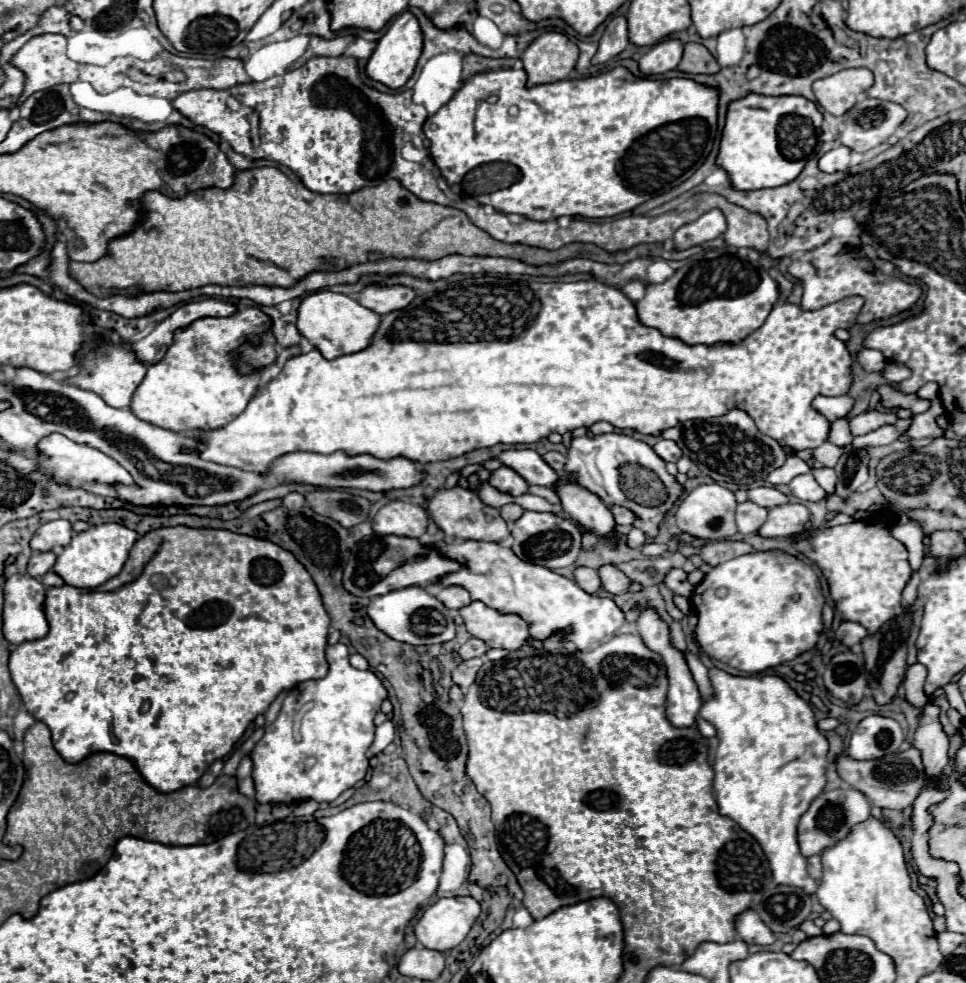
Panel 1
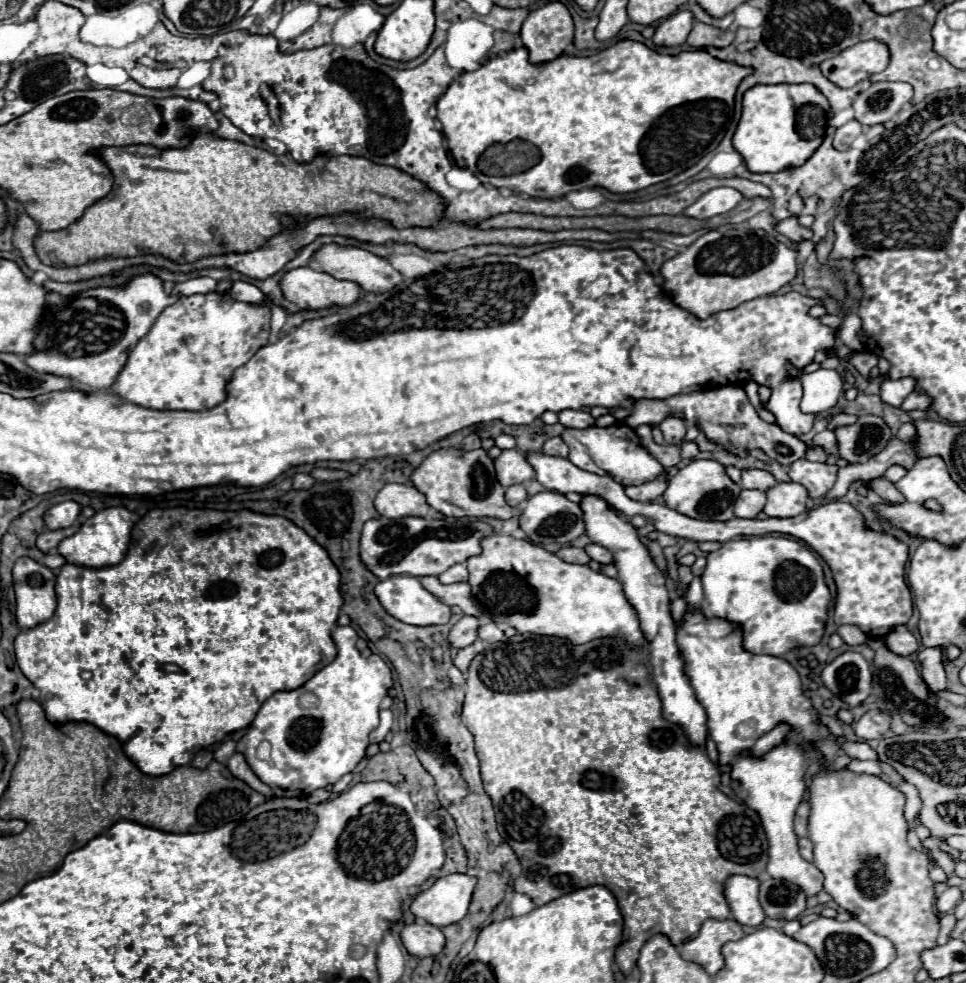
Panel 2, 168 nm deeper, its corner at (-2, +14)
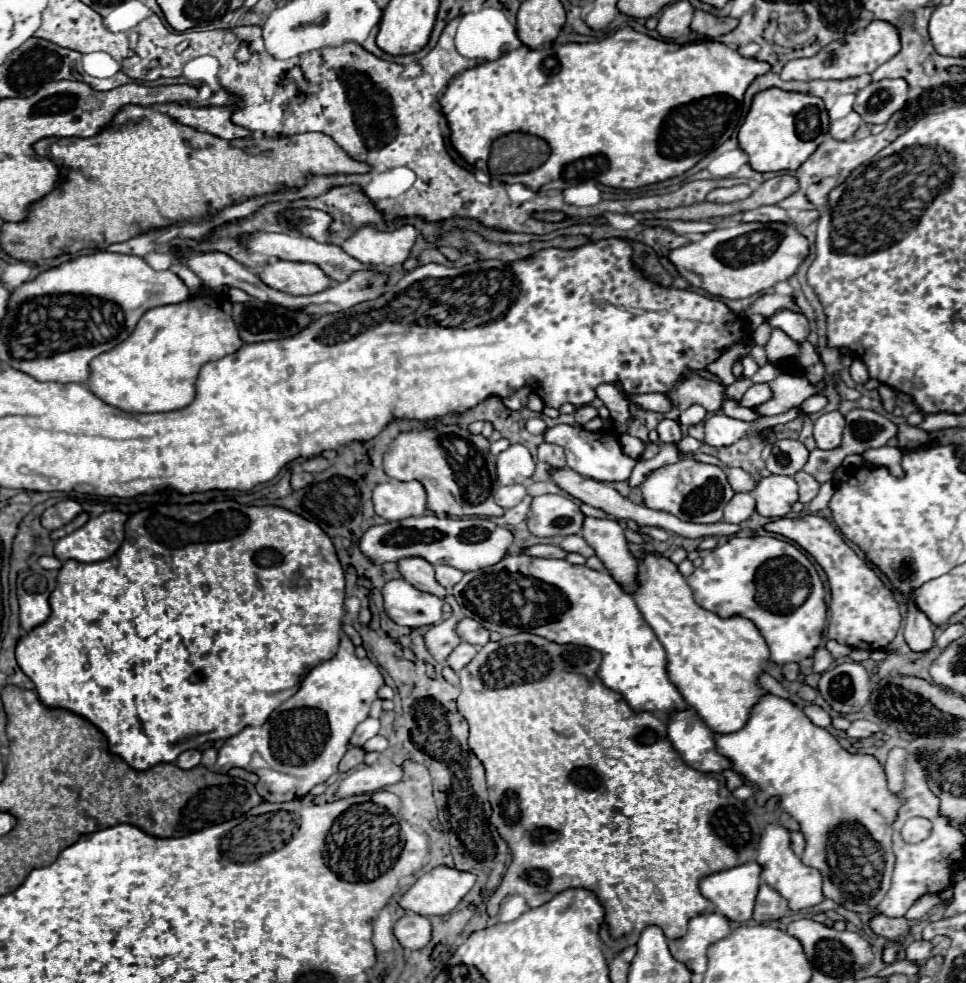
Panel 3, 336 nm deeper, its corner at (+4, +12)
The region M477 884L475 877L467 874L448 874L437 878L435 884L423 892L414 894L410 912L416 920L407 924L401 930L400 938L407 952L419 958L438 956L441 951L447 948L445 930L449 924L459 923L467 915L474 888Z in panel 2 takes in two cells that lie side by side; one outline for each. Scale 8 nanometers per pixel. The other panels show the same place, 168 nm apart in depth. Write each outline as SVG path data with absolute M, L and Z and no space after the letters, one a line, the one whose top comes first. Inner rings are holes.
M452 873L448 874L448 876L437 878L433 886L423 890L423 892L414 894L410 912L414 914L416 920L428 922L428 924L433 924L433 926L443 929L449 924L459 923L467 915L476 884L477 879L465 873Z
M415 920L401 930L400 938L407 952L419 958L438 956L447 948L445 930L428 924L428 922Z

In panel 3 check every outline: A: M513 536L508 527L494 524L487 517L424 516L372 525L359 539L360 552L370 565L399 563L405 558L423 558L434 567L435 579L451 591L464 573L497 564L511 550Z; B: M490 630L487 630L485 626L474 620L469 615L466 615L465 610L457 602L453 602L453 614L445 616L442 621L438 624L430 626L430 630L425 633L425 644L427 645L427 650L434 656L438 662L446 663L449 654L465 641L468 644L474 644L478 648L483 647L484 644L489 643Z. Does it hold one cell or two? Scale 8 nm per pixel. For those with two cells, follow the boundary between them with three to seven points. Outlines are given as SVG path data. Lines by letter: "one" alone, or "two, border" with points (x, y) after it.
A: two, border (433, 566), (445, 563), (464, 572)
B: two, border (465, 614), (456, 624), (456, 632), (464, 640)

